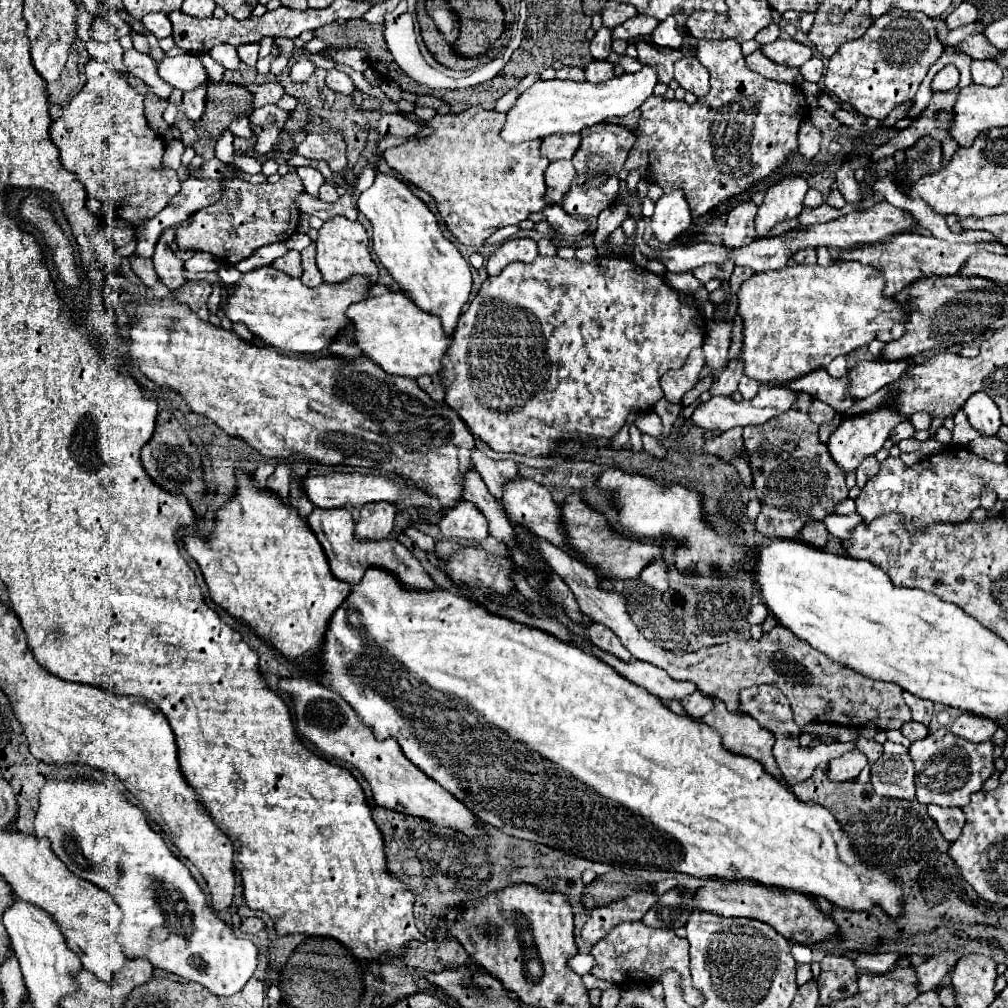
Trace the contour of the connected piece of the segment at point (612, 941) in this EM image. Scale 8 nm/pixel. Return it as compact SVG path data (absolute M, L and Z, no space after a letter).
M619 923L615 925L603 939L599 939L593 949L595 965L591 969L591 975L597 979L607 979L615 981L617 985L633 985L633 983L645 983L645 977L649 977L649 983L659 981L659 975L673 967L681 973L683 977L683 989L685 989L685 1001L693 1007L699 1007L703 997L691 989L691 977L689 977L689 941L679 939L673 931L661 931L661 929L651 929L637 923Z

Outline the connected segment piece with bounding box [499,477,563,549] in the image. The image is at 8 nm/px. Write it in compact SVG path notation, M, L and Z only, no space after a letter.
M515 477L509 483L503 483L503 497L501 497L501 507L507 513L507 517L523 527L527 527L529 531L533 531L537 537L549 539L553 545L563 549L563 529L559 529L561 521L559 521L559 505L553 501L551 493L547 487L535 483L533 479L525 479L525 477Z

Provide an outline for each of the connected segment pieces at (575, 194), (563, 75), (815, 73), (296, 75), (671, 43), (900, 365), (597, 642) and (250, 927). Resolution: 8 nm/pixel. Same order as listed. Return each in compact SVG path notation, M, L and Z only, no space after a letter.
M593 125L581 131L581 145L573 157L573 165L577 171L575 181L571 183L569 191L563 197L563 209L569 215L583 217L587 221L597 219L597 215L607 209L611 203L615 203L619 195L619 171L623 169L623 163L627 161L627 155L631 147L635 145L635 135L631 129L623 125Z
M563 67L561 71L557 71L559 79L573 79L573 81L583 81L585 73L581 67Z
M811 57L807 63L803 63L799 67L801 75L805 81L813 81L813 83L819 83L821 81L821 75L823 75L823 61L819 57Z
M301 57L291 65L289 77L291 77L291 81L307 81L313 71L315 71L315 65L307 57Z
M667 17L665 21L661 21L661 25L655 29L655 33L651 35L651 41L659 47L667 47L667 49L677 49L683 43L683 31L677 27L677 21L673 17Z
M861 361L847 371L849 377L847 389L853 397L864 399L901 378L911 361Z
M593 623L593 625L587 627L585 633L587 633L589 641L591 641L595 647L599 647L599 649L603 649L603 651L607 651L607 653L617 655L617 657L623 659L625 663L631 659L631 653L627 653L627 649L621 645L619 637L617 637L611 629L607 629L605 625Z
M251 917L251 919L243 919L241 929L243 929L245 933L257 935L257 933L261 933L261 931L265 929L265 923L263 923L263 919L259 919L259 917Z

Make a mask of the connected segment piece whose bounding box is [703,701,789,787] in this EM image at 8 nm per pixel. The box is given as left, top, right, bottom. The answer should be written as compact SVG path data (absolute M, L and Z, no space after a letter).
M717 701L715 709L703 717L703 723L707 723L709 727L721 733L723 747L727 751L759 761L771 777L775 777L779 783L789 787L771 753L775 745L775 737L771 735L771 731L759 727L753 717L727 713L725 705Z

